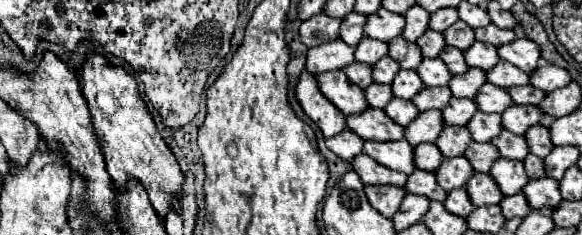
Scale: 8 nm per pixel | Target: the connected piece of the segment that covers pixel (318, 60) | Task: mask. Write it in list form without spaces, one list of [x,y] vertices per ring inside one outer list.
[[[339,39],[323,43],[319,47],[311,47],[307,51],[307,71],[321,73],[321,71],[335,71],[343,69],[343,65],[353,63],[355,49],[349,45],[343,45]]]

